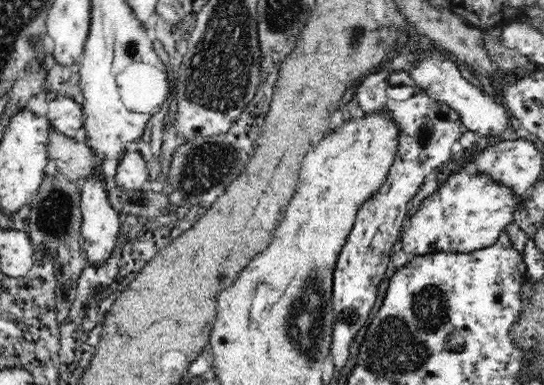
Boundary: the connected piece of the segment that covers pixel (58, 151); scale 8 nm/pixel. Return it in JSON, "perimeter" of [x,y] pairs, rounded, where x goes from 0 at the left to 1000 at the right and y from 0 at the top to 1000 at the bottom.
{"perimeter":[[[92,330],[92,356],[85,379],[90,413],[103,418],[107,442],[129,470],[158,465],[169,449],[184,447],[182,413],[160,371],[140,369],[136,358]]]}

